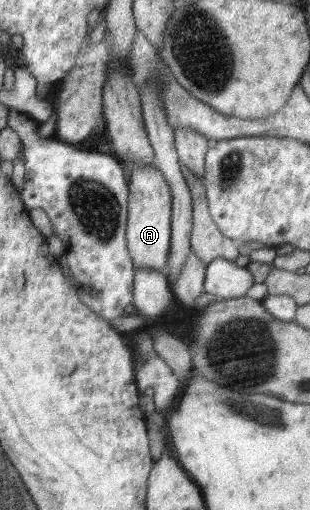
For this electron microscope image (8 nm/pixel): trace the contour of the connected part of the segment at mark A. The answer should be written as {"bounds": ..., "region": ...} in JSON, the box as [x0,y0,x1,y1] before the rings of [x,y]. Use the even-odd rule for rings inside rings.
{"bounds":[127,166,172,275],"region":[[[133,166],[128,168],[129,201],[127,248],[135,269],[152,269],[167,275],[172,238],[171,188],[155,166]]]}

